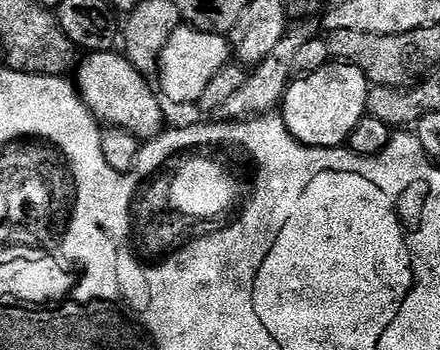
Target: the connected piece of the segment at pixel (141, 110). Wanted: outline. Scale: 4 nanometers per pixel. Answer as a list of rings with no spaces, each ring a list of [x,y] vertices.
[[[118,51],[86,53],[83,58],[83,61],[81,58],[76,65],[76,73],[78,69],[76,88],[78,96],[90,109],[92,116],[97,117],[99,122],[107,126],[128,131],[142,143],[163,132],[163,102],[155,86],[153,89],[146,82],[146,77],[142,74],[145,72],[139,66],[128,63],[128,59]]]

